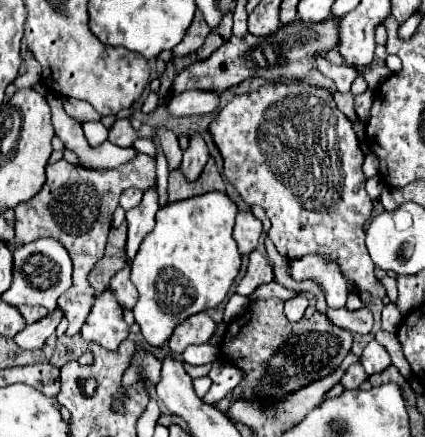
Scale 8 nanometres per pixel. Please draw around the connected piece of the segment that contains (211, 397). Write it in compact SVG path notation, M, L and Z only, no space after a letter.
M214 361L214 365L212 365L208 375L212 379L212 387L204 395L206 403L218 403L226 395L230 395L232 389L244 379L244 371L238 369L232 363L226 363L226 361Z

